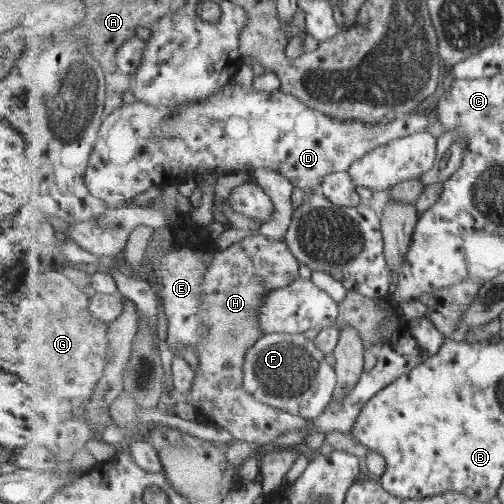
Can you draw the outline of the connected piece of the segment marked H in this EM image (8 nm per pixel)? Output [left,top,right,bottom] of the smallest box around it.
[184,232,311,445]

